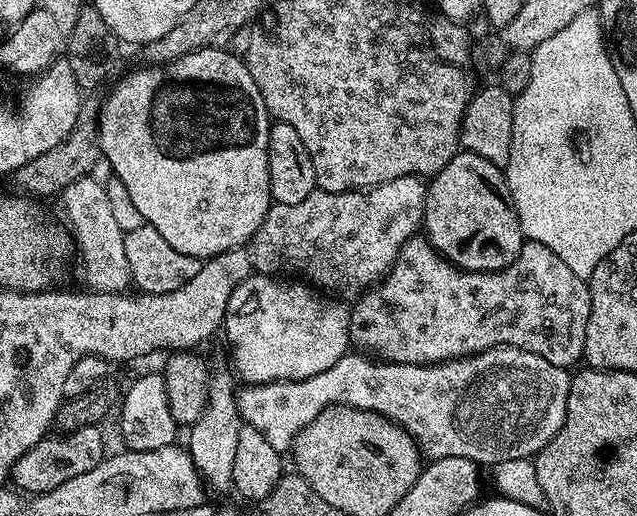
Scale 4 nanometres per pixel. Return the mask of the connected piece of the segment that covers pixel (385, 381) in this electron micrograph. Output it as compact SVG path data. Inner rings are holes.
M497 346L465 358L436 362L429 366L375 360L362 352L347 352L328 372L292 382L246 384L237 391L238 411L243 423L256 428L280 452L291 449L298 433L330 406L354 406L373 410L407 430L427 459L464 456L483 467L492 468L504 460L533 459L560 432L568 408L568 388L572 374L567 367L548 364L540 356L515 346Z

